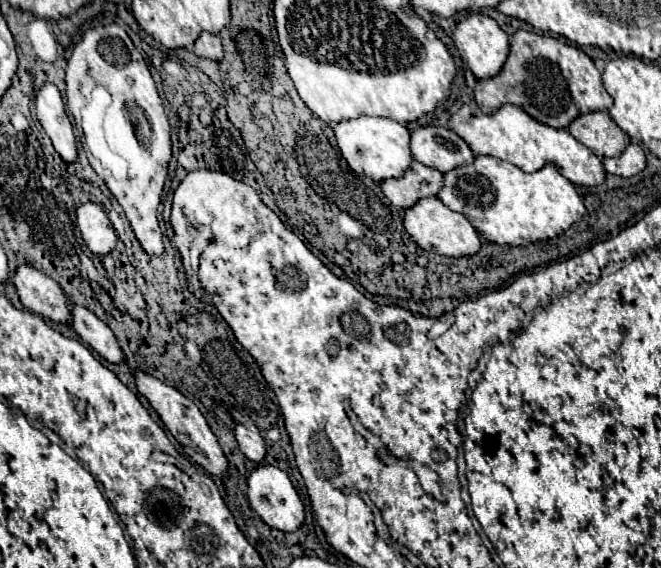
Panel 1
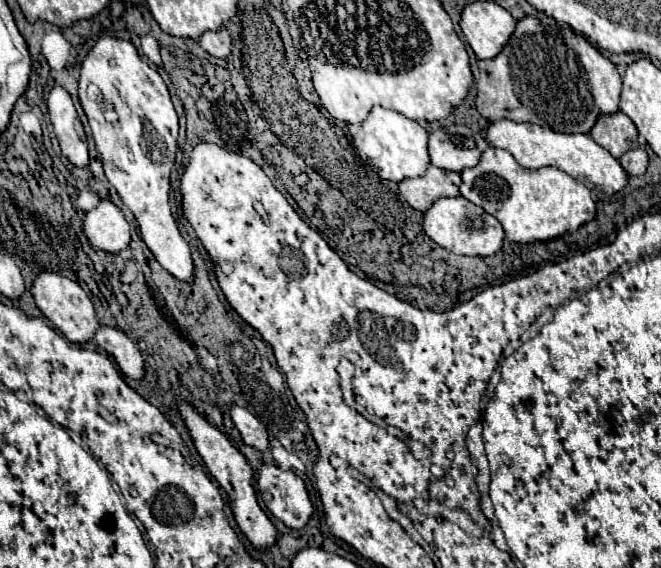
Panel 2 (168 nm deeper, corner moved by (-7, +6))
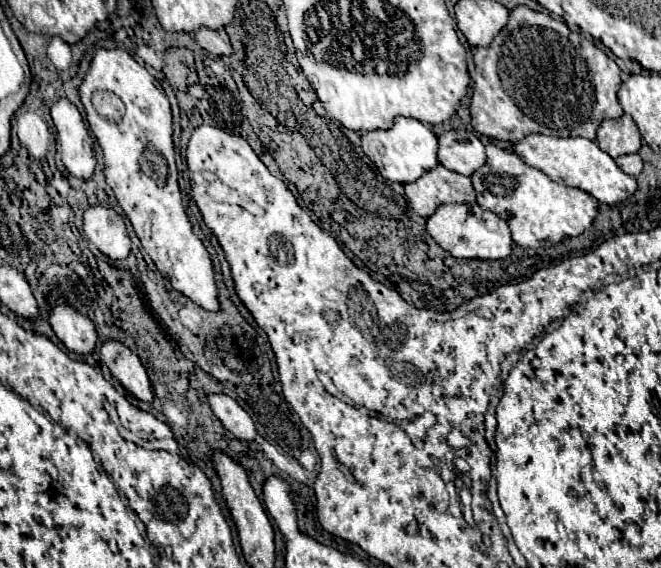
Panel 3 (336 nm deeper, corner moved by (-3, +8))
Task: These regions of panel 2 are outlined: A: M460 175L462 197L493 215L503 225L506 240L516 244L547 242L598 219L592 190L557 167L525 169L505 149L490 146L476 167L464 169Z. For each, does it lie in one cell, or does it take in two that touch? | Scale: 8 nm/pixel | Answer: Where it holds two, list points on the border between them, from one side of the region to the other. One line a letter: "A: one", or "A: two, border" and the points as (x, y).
A: one

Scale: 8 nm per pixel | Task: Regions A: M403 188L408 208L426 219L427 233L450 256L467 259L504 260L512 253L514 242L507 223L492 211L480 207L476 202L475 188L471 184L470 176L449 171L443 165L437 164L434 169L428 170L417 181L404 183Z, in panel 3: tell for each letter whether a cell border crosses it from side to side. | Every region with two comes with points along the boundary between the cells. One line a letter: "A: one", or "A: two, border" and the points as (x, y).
A: two, border (475, 202), (445, 202), (426, 220)

